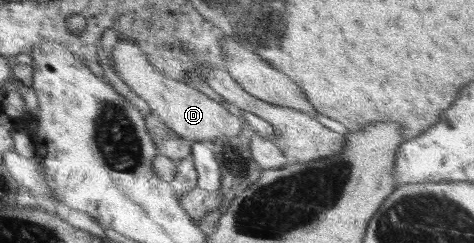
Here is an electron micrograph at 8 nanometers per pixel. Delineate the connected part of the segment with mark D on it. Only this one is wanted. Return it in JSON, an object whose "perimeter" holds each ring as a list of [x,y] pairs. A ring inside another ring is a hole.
{"perimeter":[[[118,40],[108,57],[110,57],[110,63],[113,62],[116,75],[134,93],[148,103],[152,114],[185,140],[191,140],[193,143],[214,142],[219,138],[233,139],[245,132],[240,119],[224,109],[222,104],[208,98],[204,93],[200,93],[192,85],[166,77],[164,73],[160,73],[160,69],[152,67],[152,63],[148,61],[146,55],[136,43]]]}

